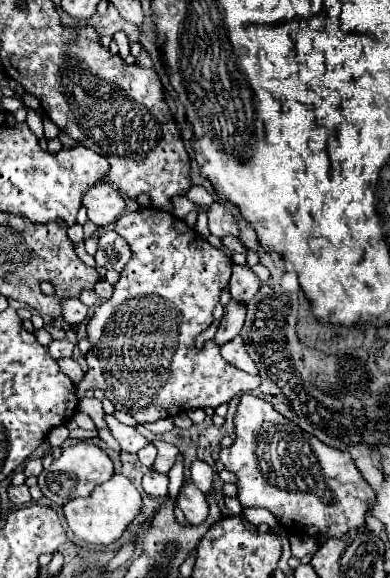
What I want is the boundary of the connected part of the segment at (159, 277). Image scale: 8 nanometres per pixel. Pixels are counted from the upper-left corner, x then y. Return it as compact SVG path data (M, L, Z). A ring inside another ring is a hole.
M154 207L124 213L116 221L114 231L130 245L132 259L122 269L120 281L114 285L114 295L96 309L88 323L88 341L92 345L86 355L88 371L84 375L88 387L102 389L118 411L132 415L138 423L174 417L190 409L216 409L236 395L260 387L262 379L226 363L214 341L206 341L200 351L194 347L194 339L214 321L214 305L220 301L220 293L230 281L230 259L182 219Z

